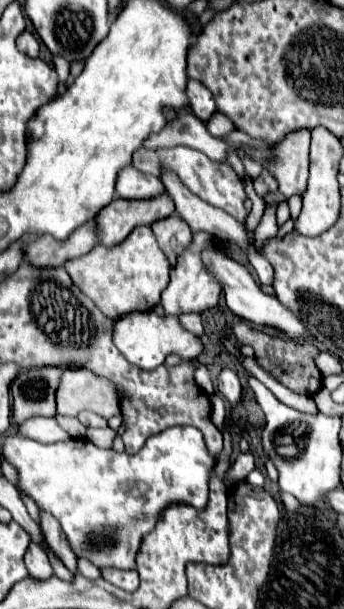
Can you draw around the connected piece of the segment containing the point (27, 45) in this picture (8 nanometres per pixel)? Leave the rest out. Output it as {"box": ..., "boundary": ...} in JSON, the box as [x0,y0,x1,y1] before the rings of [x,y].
{"box":[17,31,39,57],"boundary":[[[29,31],[21,33],[21,37],[17,39],[17,49],[21,53],[29,55],[29,57],[37,57],[39,55],[39,43],[37,43],[37,39]]]}

